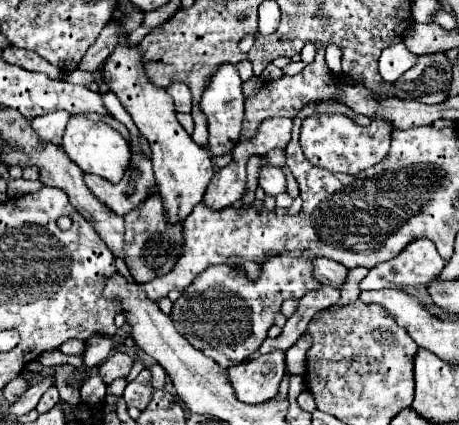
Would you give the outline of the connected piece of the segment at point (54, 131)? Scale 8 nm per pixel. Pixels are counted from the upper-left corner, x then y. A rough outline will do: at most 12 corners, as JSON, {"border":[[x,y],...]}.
{"border":[[54,113],[32,119],[42,141],[60,145],[70,113]]}

